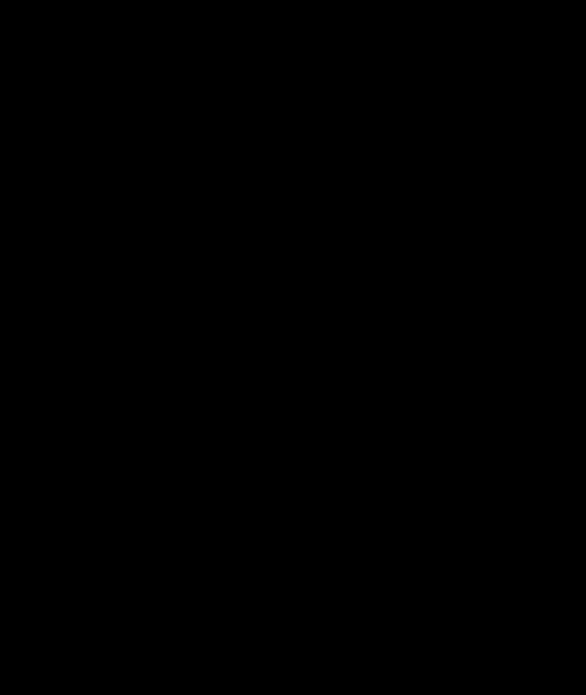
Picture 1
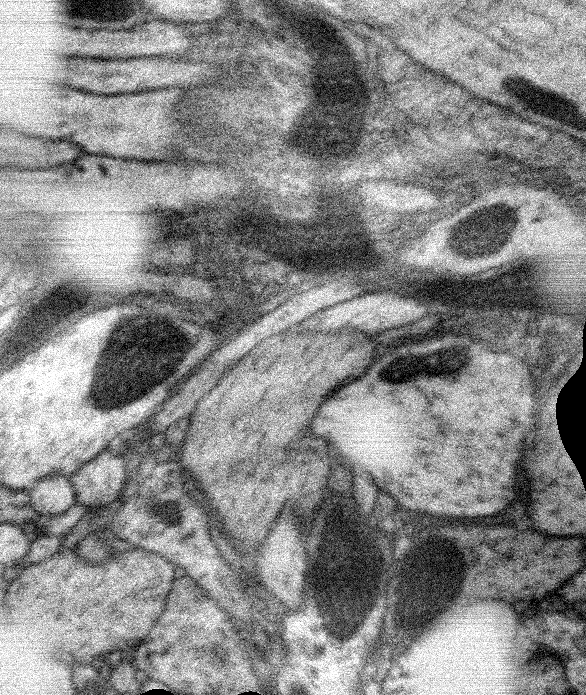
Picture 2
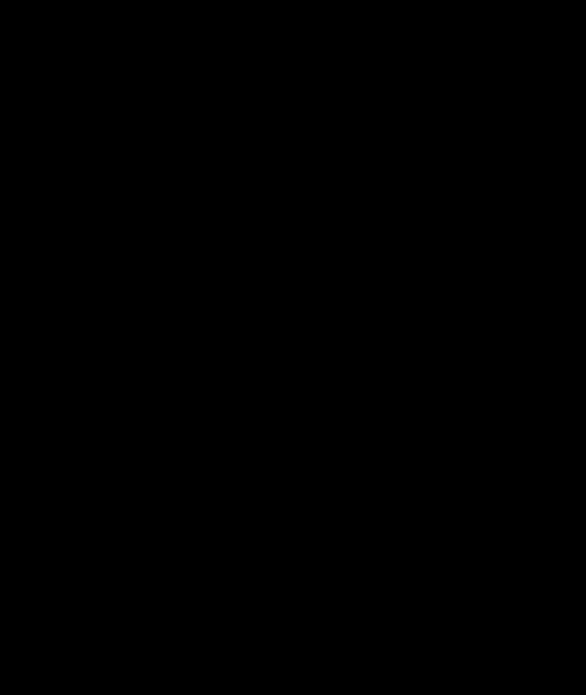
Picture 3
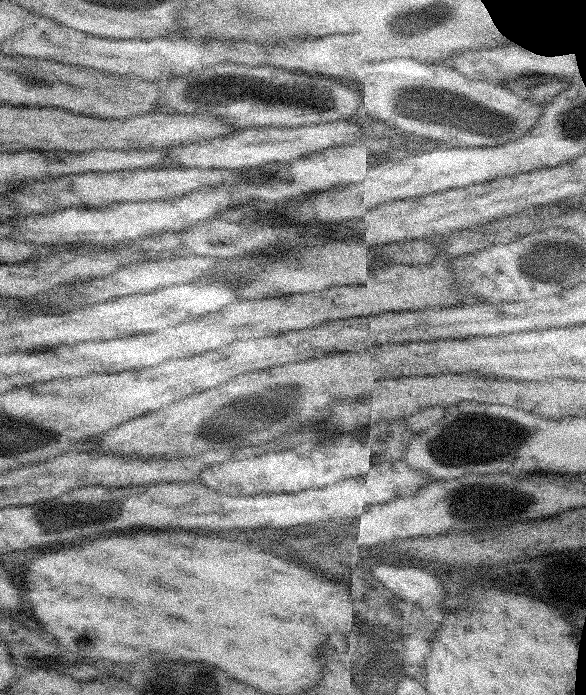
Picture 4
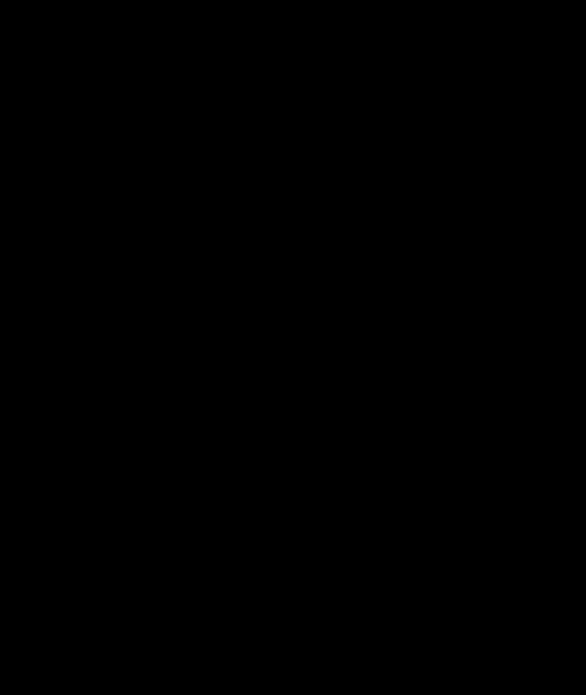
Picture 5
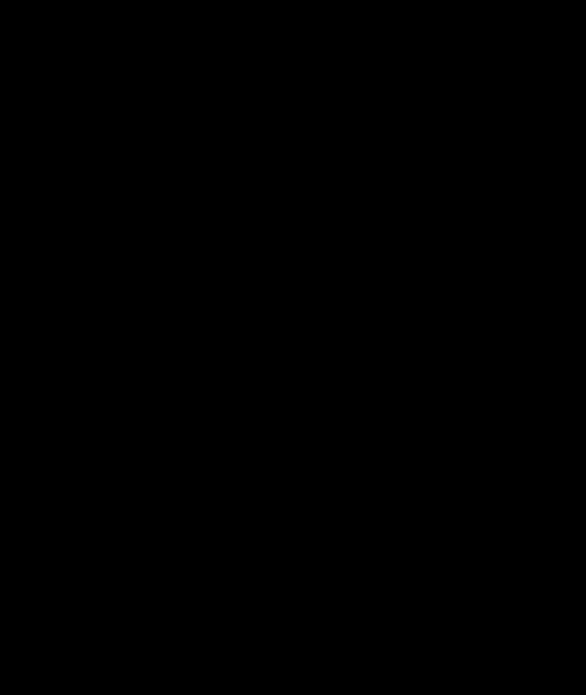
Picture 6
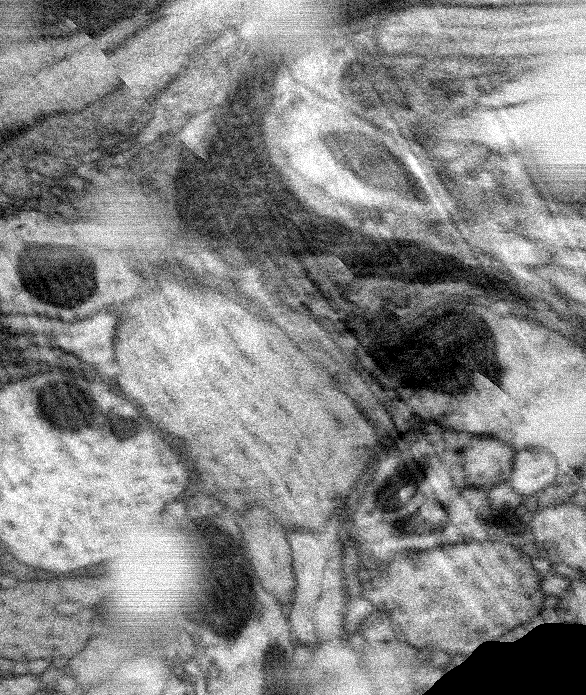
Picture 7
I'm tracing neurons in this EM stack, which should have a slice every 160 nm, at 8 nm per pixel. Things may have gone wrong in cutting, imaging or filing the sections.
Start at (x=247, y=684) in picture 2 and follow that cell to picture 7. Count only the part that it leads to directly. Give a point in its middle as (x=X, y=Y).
(x=388, y=662)

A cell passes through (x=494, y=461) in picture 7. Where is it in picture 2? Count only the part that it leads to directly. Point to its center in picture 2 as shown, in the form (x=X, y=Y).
(x=100, y=480)

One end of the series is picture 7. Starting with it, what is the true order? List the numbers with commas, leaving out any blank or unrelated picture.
7, 2, 4

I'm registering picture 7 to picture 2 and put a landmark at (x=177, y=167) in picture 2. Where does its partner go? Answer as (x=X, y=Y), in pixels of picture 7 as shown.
(x=388, y=199)

